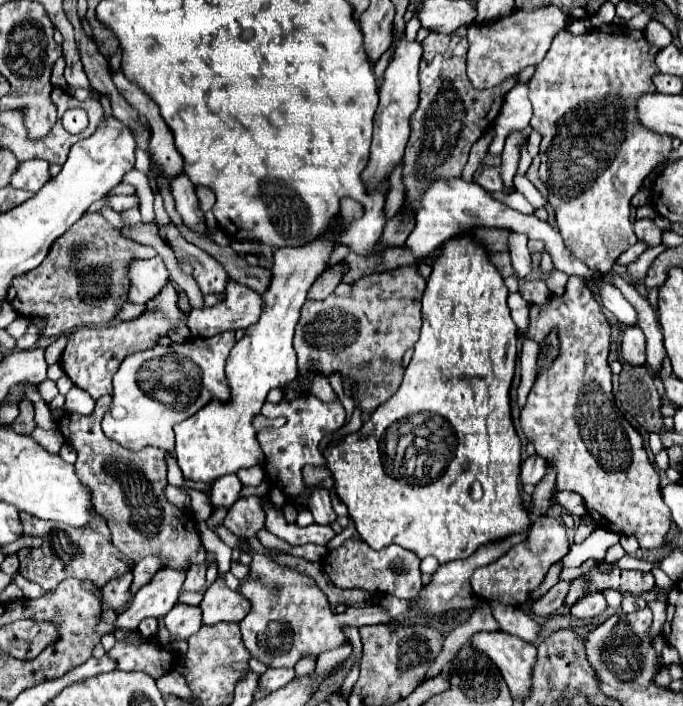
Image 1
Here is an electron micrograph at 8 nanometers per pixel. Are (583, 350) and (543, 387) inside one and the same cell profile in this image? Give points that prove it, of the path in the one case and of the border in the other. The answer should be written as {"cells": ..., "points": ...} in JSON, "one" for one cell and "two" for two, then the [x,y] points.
{"cells":"one","points":[[581,358],[549,393]]}

